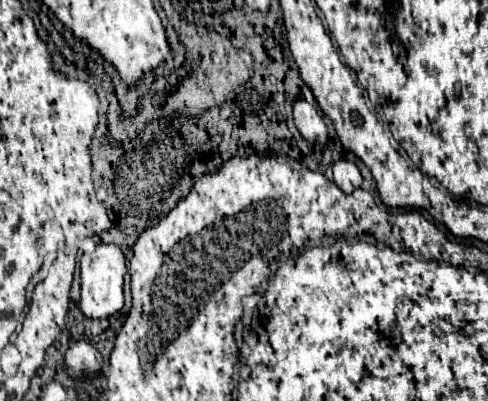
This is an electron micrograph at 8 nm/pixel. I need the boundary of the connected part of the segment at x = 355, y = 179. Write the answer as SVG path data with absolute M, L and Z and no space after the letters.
M341 159L341 161L335 161L333 163L333 181L337 183L337 187L341 191L351 193L357 187L361 187L363 177L361 177L361 173L359 173L359 169L357 169L355 163Z

